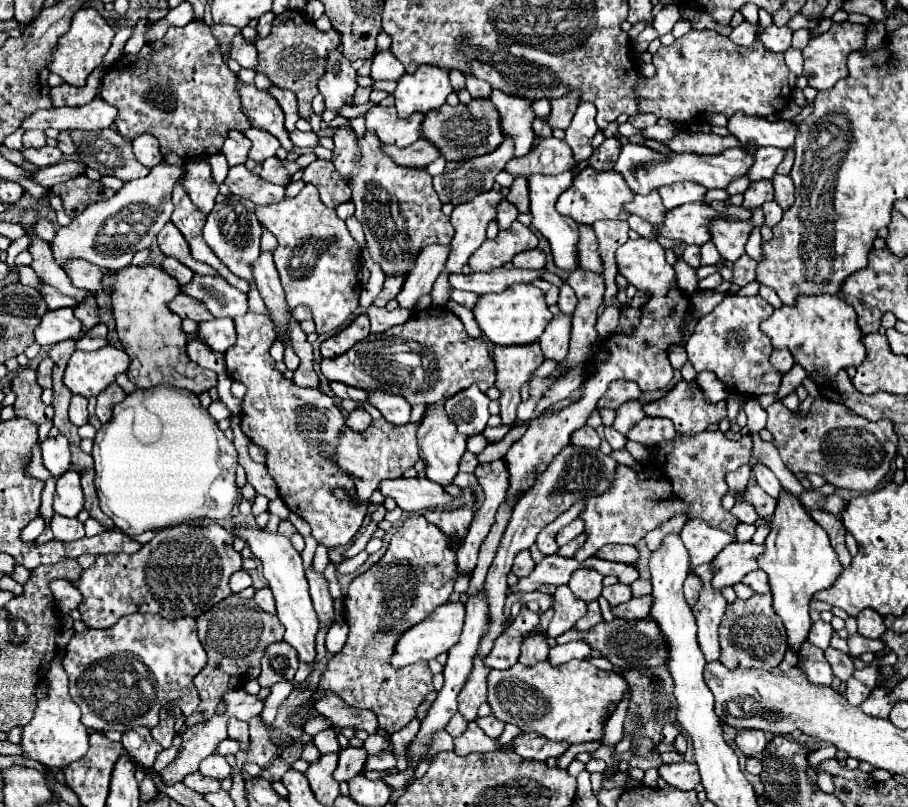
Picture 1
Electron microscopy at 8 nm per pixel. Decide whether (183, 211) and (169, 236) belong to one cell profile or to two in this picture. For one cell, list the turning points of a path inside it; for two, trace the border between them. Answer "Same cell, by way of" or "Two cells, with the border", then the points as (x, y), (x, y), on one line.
Two cells, with the border (170, 222), (186, 238), (192, 257), (211, 265), (217, 271), (217, 274)

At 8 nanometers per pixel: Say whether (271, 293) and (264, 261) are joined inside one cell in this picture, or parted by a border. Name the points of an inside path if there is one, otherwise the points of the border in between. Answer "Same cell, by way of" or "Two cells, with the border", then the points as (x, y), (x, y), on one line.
Same cell, by way of (264, 287)

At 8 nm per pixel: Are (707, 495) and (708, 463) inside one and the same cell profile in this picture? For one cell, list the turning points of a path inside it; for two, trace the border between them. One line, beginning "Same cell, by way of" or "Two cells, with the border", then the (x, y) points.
Same cell, by way of (708, 479)

